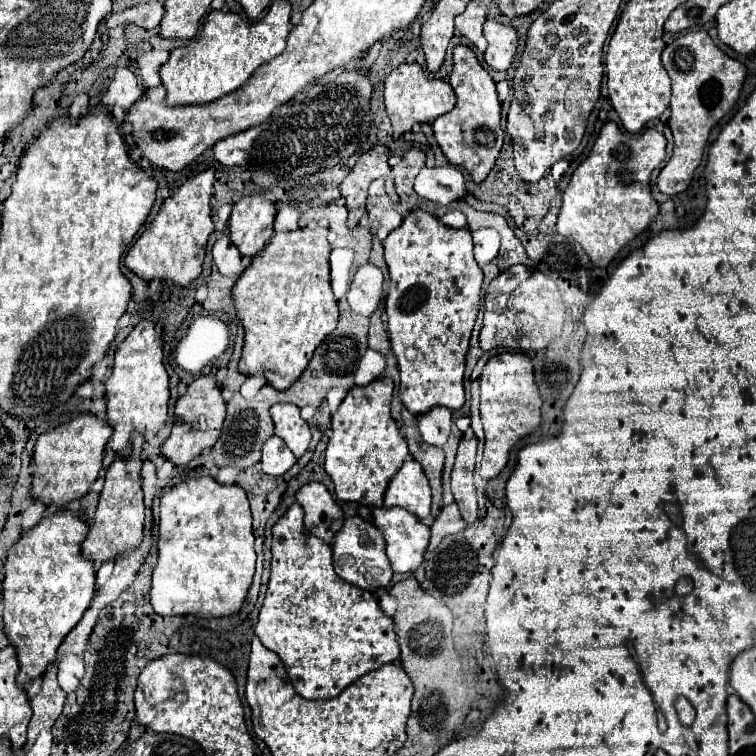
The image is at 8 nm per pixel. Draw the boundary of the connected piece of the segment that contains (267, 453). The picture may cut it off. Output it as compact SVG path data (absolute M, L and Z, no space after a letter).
M272 435L264 447L262 447L262 461L260 461L260 467L266 475L270 477L280 477L284 475L292 465L296 463L296 457L294 453L286 447L286 443Z

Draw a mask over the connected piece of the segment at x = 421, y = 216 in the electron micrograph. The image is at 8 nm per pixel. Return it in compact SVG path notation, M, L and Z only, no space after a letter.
M416 209L410 215L406 215L402 225L390 231L390 235L384 241L384 257L390 269L390 289L386 297L388 335L402 377L402 403L414 415L422 415L430 411L434 405L442 405L448 409L460 409L464 405L464 359L474 319L480 309L482 289L482 269L474 261L472 247L472 235L468 229L446 227L440 219L422 209Z

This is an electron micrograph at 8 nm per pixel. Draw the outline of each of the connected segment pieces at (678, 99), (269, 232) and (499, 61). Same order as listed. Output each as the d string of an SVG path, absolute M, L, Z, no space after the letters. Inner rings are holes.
M686 31L674 43L666 45L662 51L664 69L672 81L672 99L670 99L670 129L674 135L674 153L666 167L658 175L658 189L666 195L682 193L702 161L704 145L712 127L736 105L742 83L746 79L746 67L724 55L706 31Z
M262 193L244 195L228 219L230 241L236 245L240 255L254 257L274 235L274 203Z
M486 21L484 35L488 39L488 49L484 51L486 63L496 71L506 71L518 49L516 29L498 21Z

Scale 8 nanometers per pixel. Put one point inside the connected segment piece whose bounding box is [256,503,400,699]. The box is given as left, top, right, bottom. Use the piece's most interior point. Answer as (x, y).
(328, 633)

